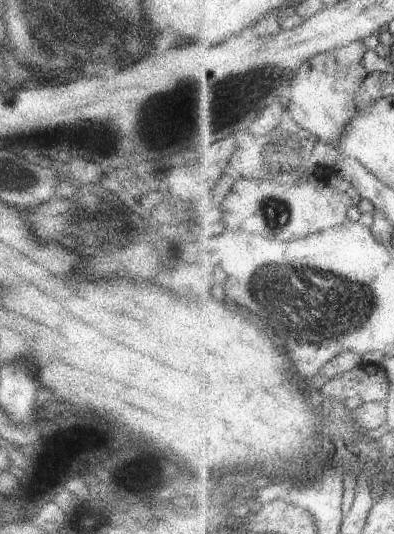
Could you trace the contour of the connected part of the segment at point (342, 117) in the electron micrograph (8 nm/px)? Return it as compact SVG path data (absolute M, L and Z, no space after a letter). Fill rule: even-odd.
M358 41L340 50L318 55L304 64L285 94L288 105L284 121L296 121L318 135L321 142L337 147L342 142L346 126L359 113L357 94L358 90L363 91L369 76L364 66L364 56L368 50L363 41Z

